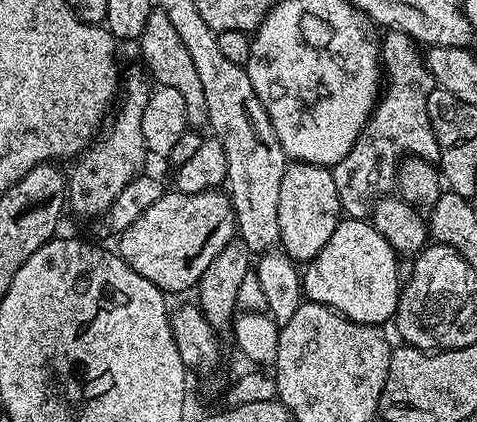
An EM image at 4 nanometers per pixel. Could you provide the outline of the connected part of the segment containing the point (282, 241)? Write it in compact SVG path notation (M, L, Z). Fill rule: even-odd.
M287 163L284 178L280 178L280 234L278 244L281 251L285 252L295 262L308 262L324 250L324 242L332 238L332 230L336 230L339 220L344 213L340 206L340 194L336 194L336 182L333 171L321 164Z

